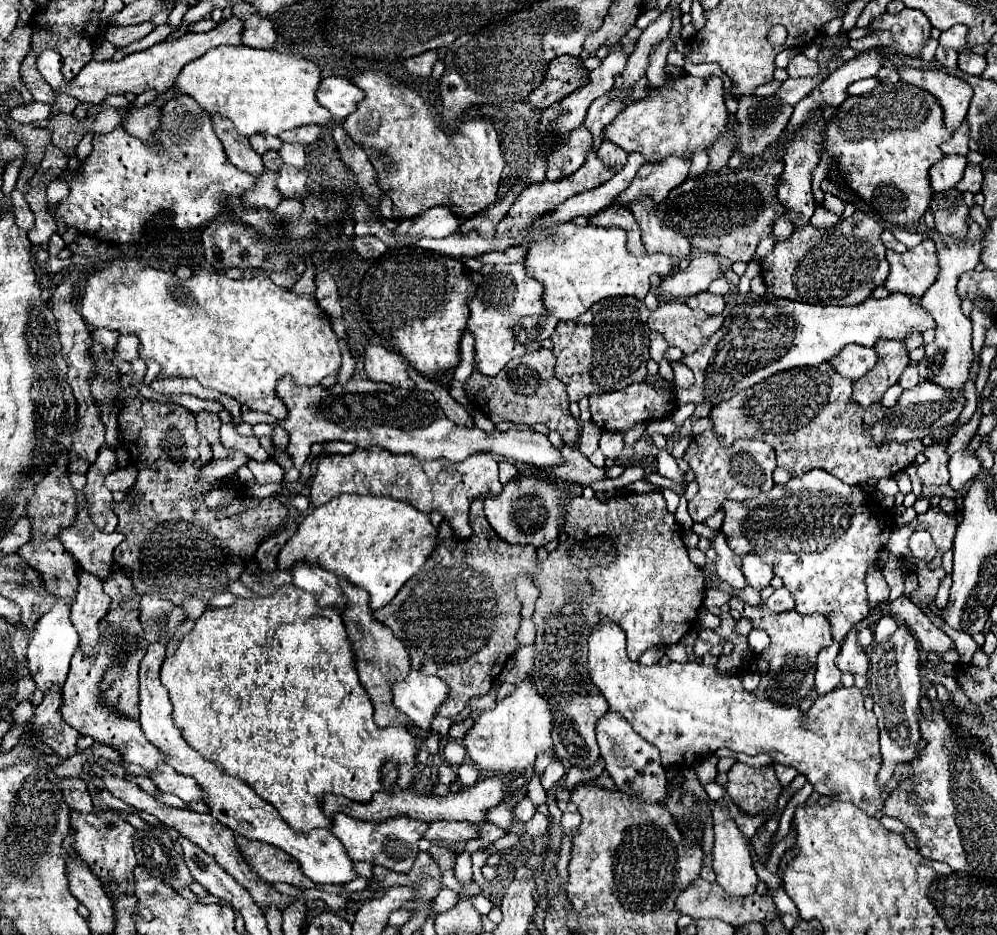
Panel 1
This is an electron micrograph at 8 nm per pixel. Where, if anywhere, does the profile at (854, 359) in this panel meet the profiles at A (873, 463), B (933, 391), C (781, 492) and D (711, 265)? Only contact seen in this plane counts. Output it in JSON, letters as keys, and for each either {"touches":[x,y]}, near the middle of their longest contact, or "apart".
{"A":{"touches":[838,372]},"B":"apart","C":"apart","D":"apart"}

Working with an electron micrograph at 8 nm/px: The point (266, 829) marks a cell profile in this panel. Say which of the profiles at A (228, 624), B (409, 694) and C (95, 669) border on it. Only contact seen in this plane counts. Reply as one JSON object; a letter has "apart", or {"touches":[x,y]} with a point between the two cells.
{"A":{"touches":[221,768]},"B":"apart","C":{"touches":[151,742]}}

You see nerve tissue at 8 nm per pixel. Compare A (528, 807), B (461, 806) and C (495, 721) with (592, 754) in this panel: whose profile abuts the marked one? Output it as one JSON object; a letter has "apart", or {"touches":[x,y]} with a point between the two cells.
{"A":"apart","B":"apart","C":{"touches":[552,734]}}

